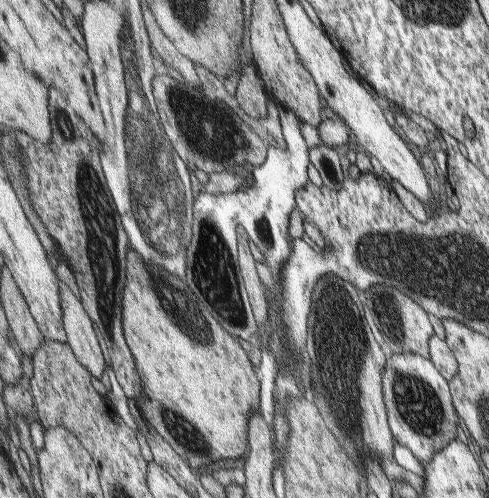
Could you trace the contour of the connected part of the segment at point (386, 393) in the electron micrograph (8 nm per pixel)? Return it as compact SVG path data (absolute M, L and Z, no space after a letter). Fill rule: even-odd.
M415 353L389 356L381 376L383 402L394 442L410 450L417 462L427 464L437 452L456 439L457 416L449 400L445 377L428 357Z

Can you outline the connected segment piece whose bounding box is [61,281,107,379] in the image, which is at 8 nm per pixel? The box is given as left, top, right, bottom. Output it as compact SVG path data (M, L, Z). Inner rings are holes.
M61 281L61 315L63 328L67 334L67 342L79 358L79 362L91 372L91 376L101 378L107 367L101 344L97 340L97 332L93 320L83 302L73 294L73 290Z

